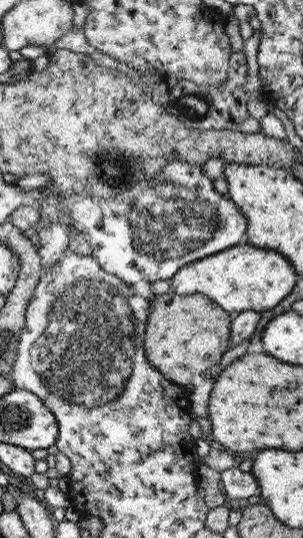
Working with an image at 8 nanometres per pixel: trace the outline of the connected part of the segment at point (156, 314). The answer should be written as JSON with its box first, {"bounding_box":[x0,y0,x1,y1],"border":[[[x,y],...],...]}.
{"bounding_box":[143,286,231,384],"border":[[[169,286],[165,293],[156,295],[148,302],[145,338],[143,338],[145,360],[152,364],[165,380],[170,380],[173,384],[195,383],[197,379],[195,374],[203,374],[203,370],[209,370],[209,366],[215,364],[221,358],[221,354],[231,348],[228,346],[228,340],[231,338],[230,322],[229,313],[205,295],[195,293],[179,296]]]}

